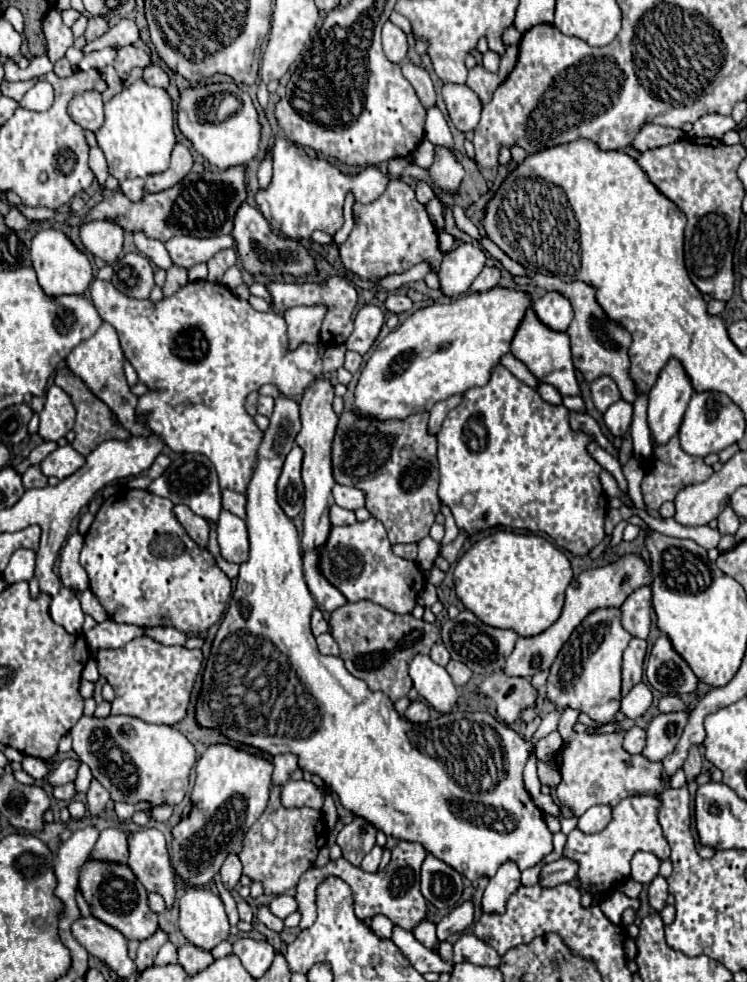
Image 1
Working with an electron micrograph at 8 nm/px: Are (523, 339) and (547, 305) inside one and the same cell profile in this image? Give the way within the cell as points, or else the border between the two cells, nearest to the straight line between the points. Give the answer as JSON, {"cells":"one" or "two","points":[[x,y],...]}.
{"cells":"two","points":[[531,307],[548,328],[560,332],[566,331]]}

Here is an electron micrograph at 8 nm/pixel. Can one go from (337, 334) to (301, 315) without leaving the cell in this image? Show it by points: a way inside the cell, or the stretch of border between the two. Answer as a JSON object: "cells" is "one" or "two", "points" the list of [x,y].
{"cells":"two","points":[[282,314],[288,308],[293,308],[296,306],[326,307],[326,315],[324,316],[321,325],[321,342]]}

